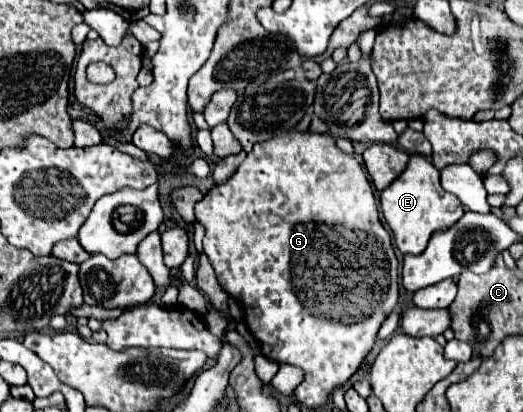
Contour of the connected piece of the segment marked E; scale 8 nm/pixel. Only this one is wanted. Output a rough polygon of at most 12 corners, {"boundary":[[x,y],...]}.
{"boundary":[[411,156],[381,192],[381,212],[403,254],[465,214],[439,170]]}

